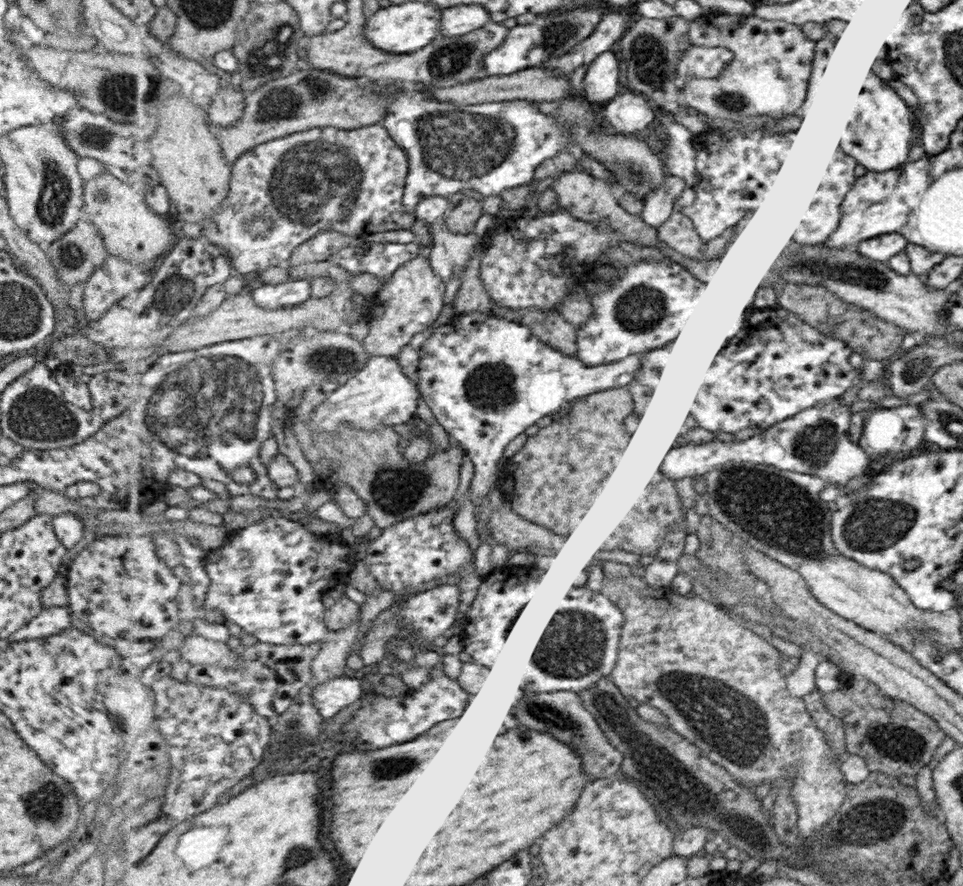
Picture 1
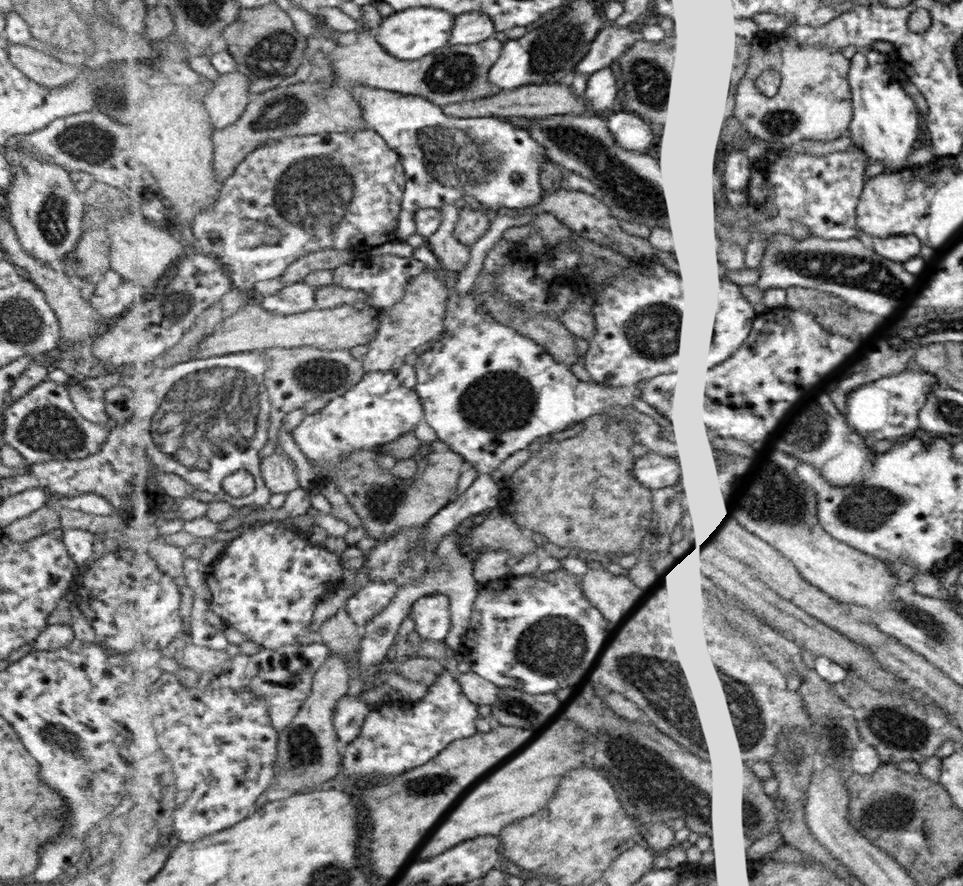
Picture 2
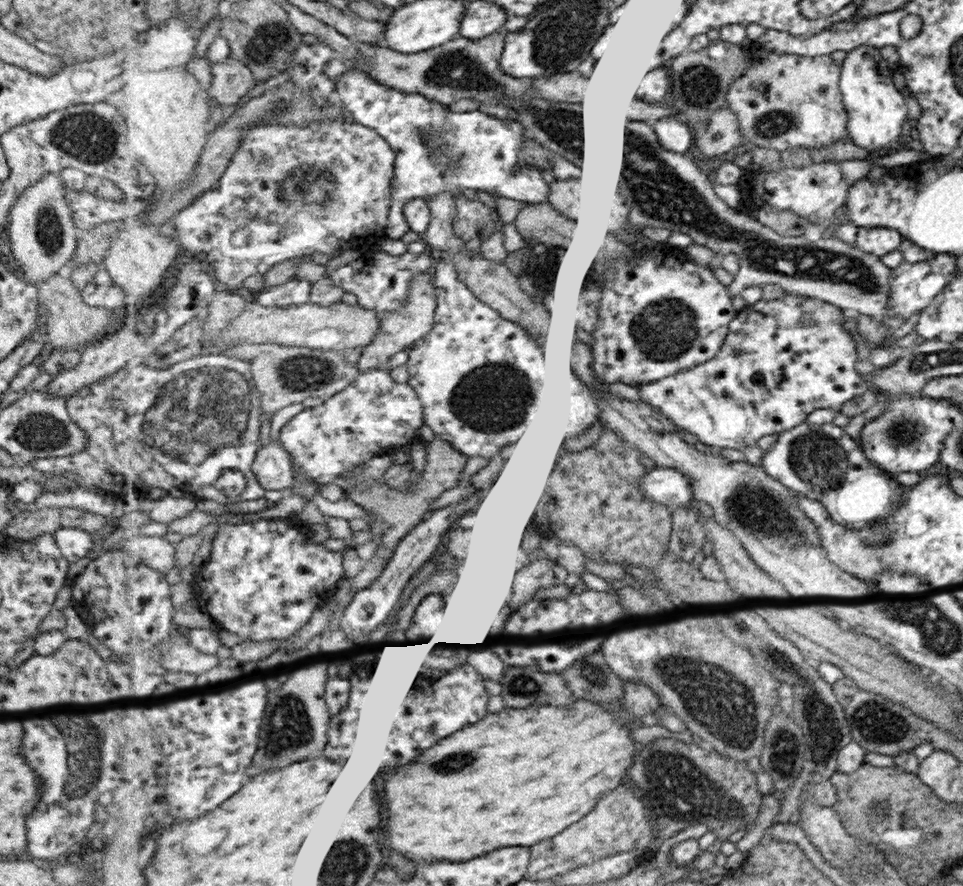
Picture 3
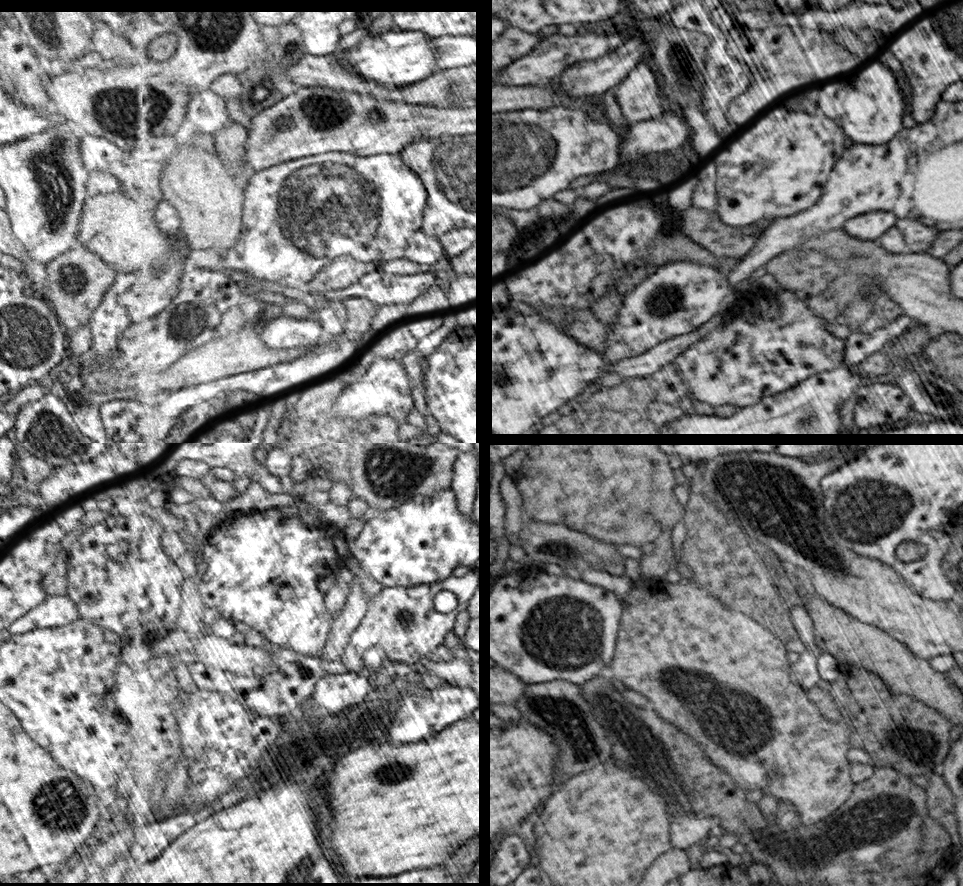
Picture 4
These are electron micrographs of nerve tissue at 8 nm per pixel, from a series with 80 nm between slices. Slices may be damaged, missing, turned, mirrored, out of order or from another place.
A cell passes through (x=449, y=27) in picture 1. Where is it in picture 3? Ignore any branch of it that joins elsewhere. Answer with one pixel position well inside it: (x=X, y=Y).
(x=484, y=19)

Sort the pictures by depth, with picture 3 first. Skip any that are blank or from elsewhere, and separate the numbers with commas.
3, 2, 1, 4

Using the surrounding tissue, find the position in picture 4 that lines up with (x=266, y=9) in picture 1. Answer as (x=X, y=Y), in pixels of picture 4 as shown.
(x=269, y=28)

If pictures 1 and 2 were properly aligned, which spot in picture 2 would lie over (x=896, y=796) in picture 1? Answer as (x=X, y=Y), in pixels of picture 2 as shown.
(x=909, y=787)

